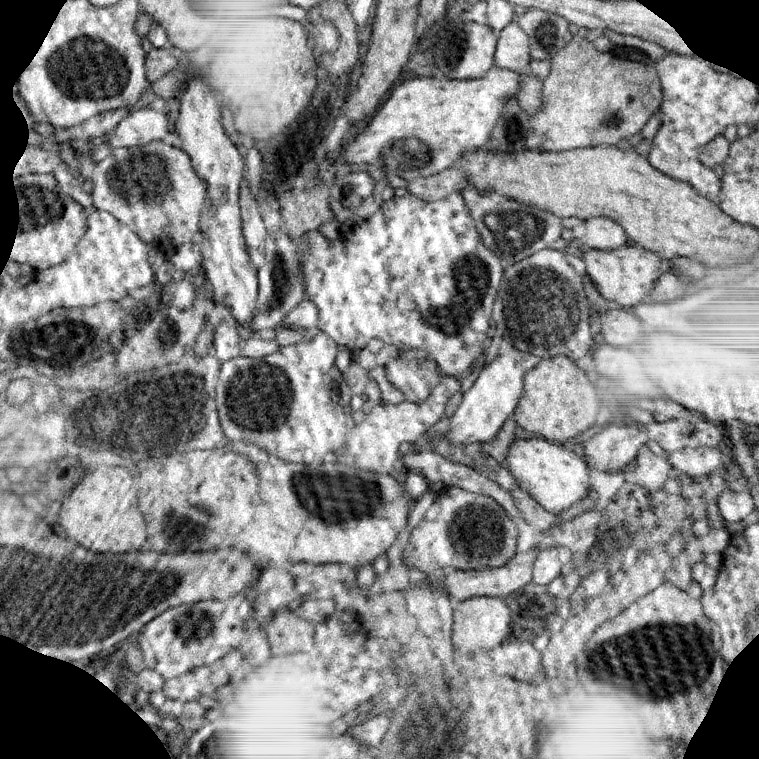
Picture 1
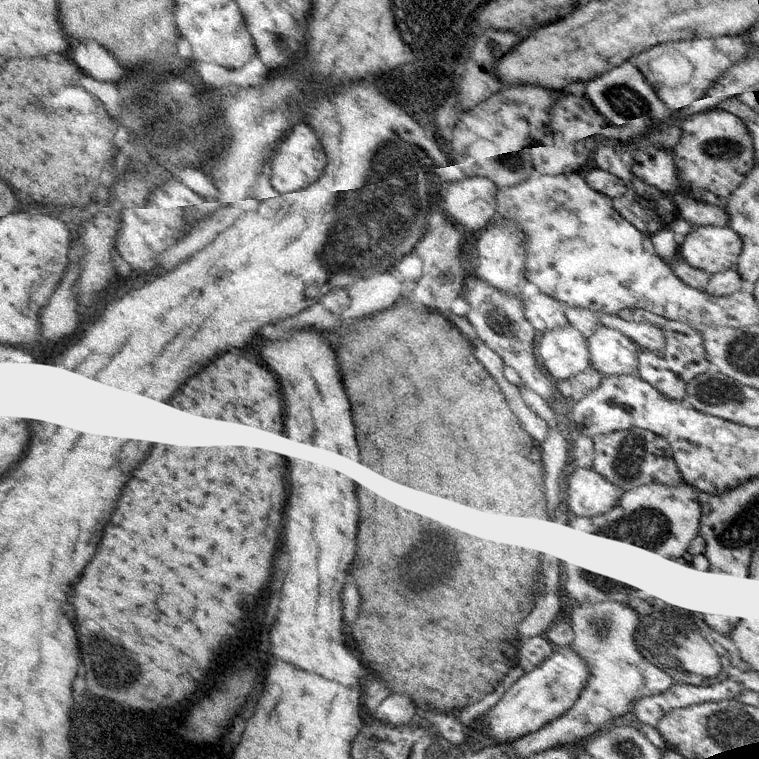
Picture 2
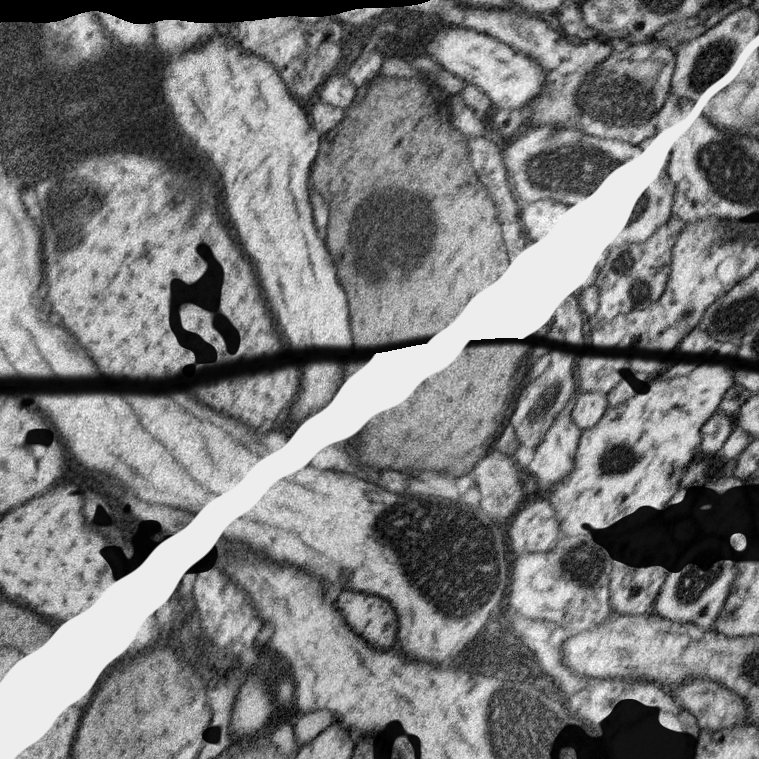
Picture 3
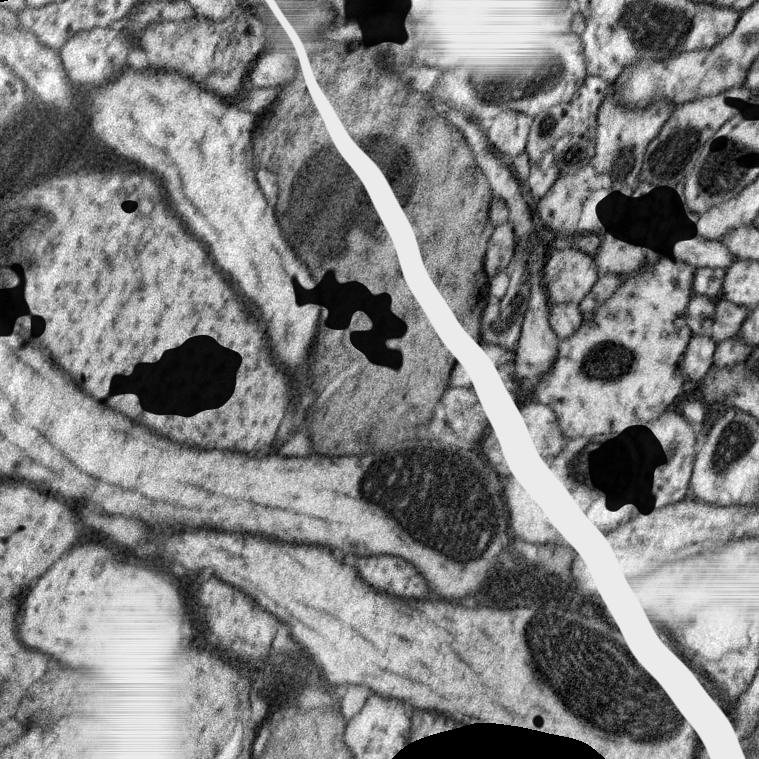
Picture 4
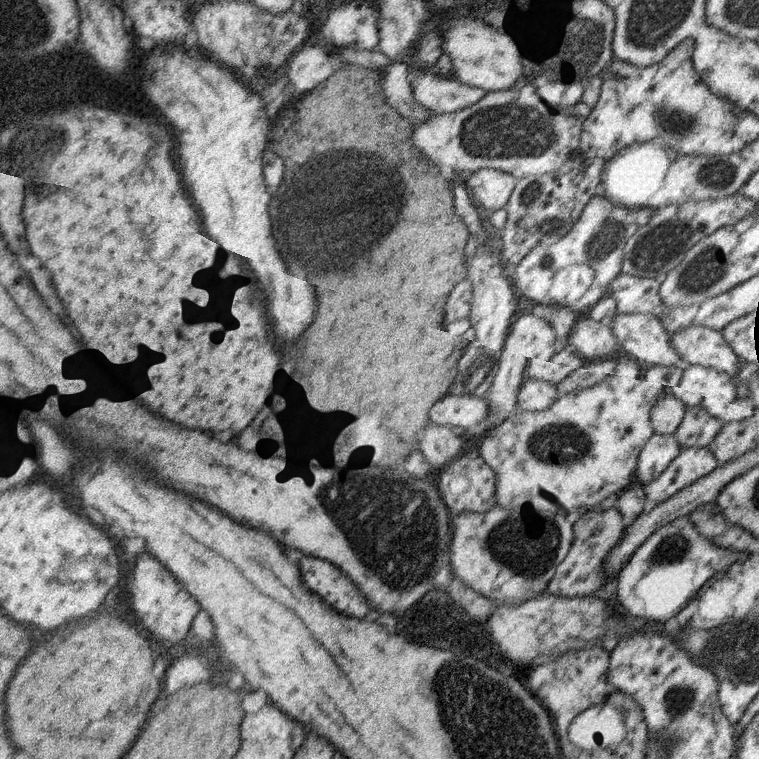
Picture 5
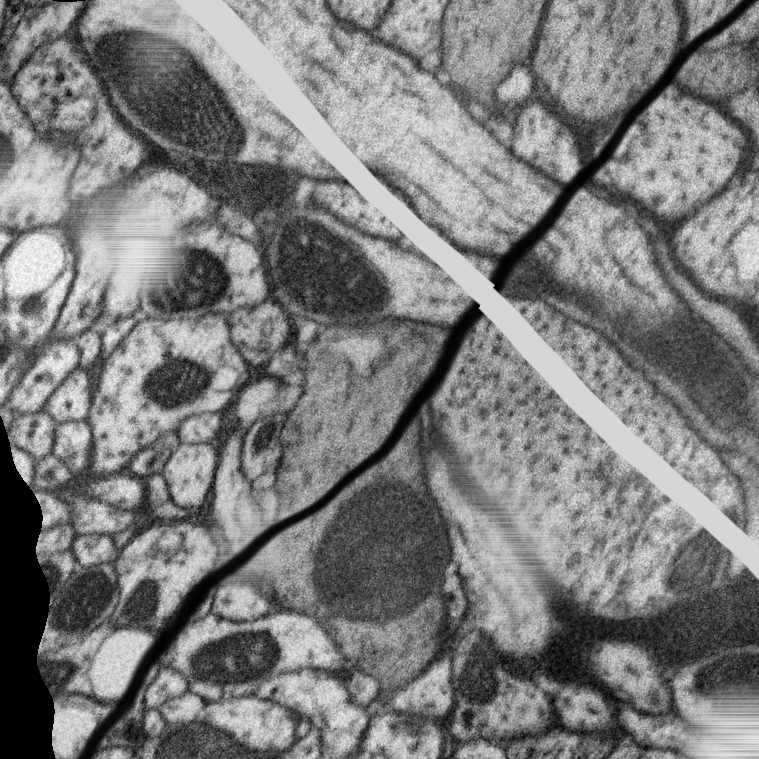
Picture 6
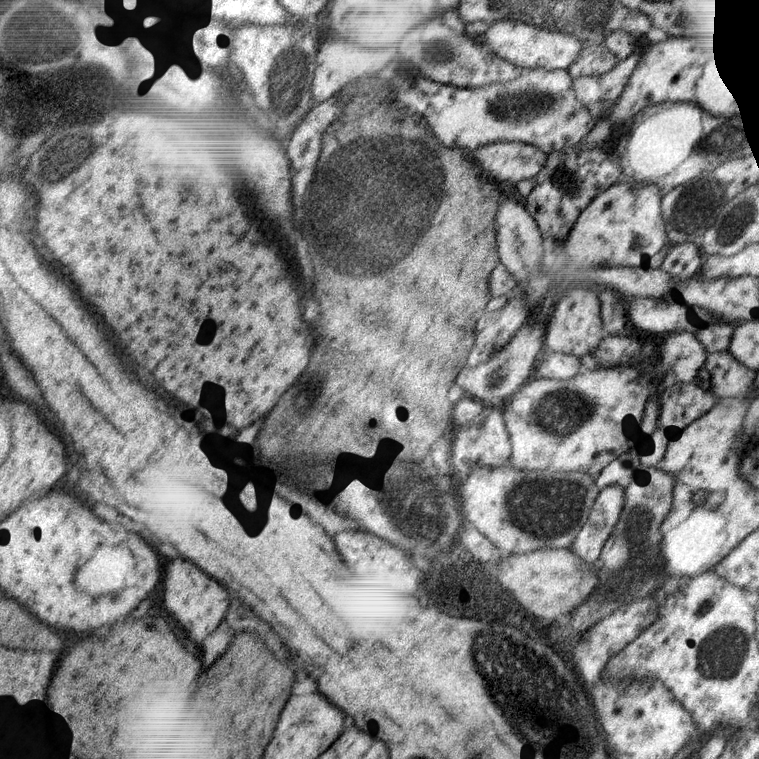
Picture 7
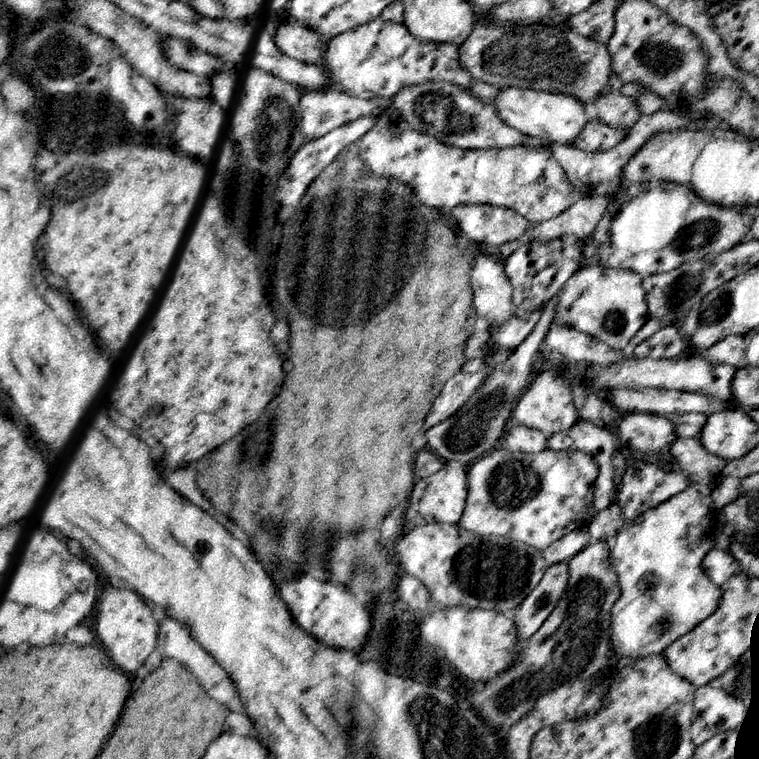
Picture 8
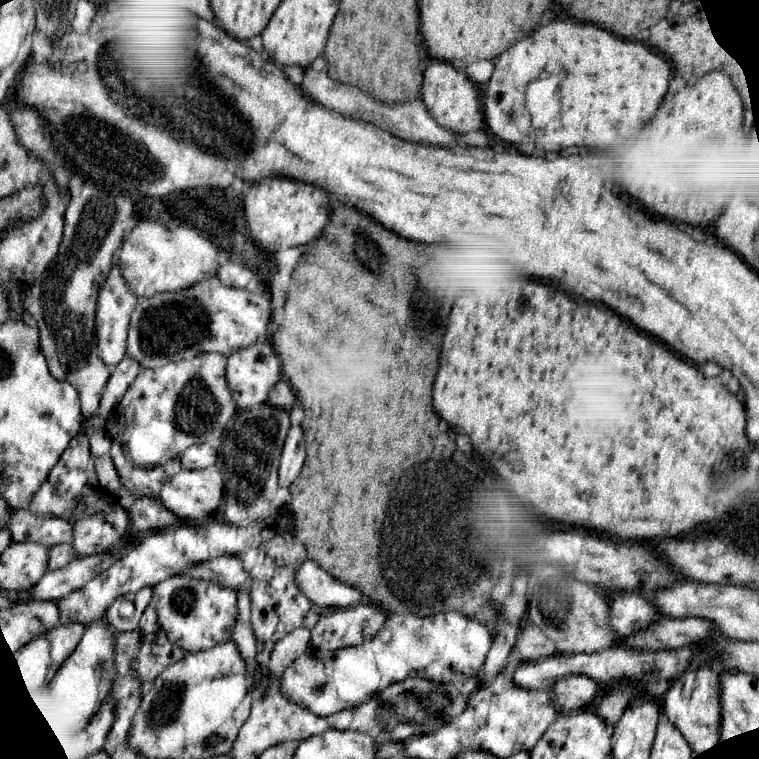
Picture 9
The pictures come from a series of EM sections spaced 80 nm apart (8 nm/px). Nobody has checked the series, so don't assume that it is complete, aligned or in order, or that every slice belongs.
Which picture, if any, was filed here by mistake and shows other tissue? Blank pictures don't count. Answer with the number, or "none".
1

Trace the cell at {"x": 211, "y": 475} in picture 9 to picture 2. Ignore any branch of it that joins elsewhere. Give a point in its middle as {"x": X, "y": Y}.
{"x": 566, "y": 350}

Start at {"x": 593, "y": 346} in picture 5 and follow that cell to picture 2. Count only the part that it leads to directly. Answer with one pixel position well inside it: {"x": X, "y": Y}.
{"x": 613, "y": 353}

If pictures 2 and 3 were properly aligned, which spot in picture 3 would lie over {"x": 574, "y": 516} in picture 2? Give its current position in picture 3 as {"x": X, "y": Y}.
{"x": 530, "y": 202}

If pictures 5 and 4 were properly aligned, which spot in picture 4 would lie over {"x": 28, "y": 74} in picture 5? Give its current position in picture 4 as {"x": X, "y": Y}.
{"x": 1, "y": 155}

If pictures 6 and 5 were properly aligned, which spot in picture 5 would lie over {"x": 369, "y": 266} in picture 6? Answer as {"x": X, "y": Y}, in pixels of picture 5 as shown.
{"x": 344, "y": 529}

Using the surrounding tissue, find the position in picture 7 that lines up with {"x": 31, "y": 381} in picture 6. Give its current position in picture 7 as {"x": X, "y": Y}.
{"x": 715, "y": 429}

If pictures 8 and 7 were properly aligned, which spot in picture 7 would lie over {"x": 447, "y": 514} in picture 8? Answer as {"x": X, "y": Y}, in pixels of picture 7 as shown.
{"x": 492, "y": 452}

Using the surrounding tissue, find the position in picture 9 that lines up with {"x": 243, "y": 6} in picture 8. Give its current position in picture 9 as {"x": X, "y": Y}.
{"x": 682, "y": 699}

